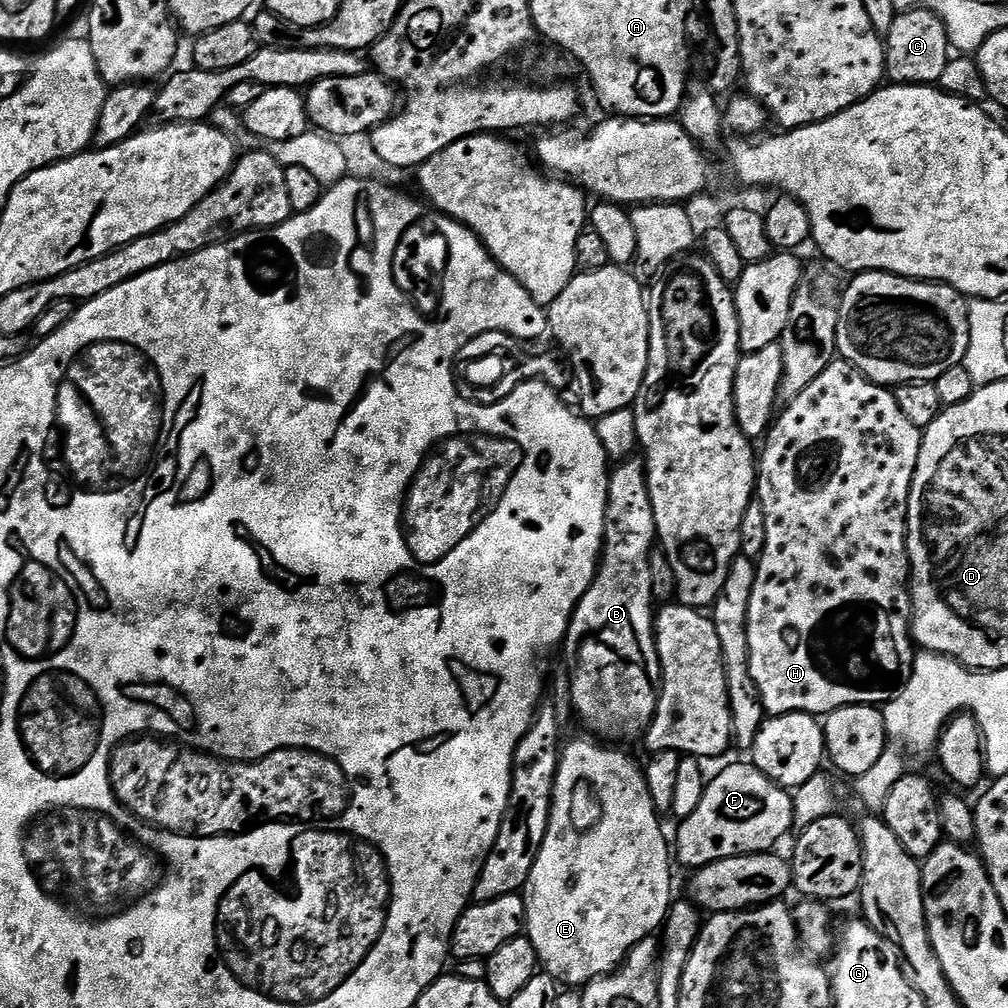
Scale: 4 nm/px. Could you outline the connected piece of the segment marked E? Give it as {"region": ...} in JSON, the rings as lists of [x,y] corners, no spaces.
{"region":[[[599,739],[572,740],[563,745],[560,754],[560,765],[556,771],[554,794],[552,795],[552,813],[546,830],[546,838],[538,850],[538,858],[530,870],[530,878],[524,883],[522,895],[524,898],[524,918],[528,941],[540,959],[540,968],[553,980],[564,986],[583,986],[600,976],[606,976],[616,971],[630,954],[630,950],[638,942],[649,939],[652,931],[659,929],[668,918],[668,910],[674,903],[672,896],[672,864],[670,859],[670,844],[664,841],[664,832],[660,829],[661,817],[650,798],[650,790],[646,786],[643,767],[632,756],[619,752],[619,747],[605,746]]]}

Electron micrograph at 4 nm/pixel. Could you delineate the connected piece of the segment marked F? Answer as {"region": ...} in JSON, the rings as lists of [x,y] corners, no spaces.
{"region":[[[732,764],[708,780],[708,788],[702,794],[702,802],[698,802],[698,810],[694,810],[694,814],[690,814],[685,820],[679,821],[678,827],[680,829],[676,832],[676,844],[674,840],[674,856],[677,861],[680,859],[688,870],[705,868],[707,864],[713,864],[722,858],[772,852],[775,844],[788,831],[793,831],[792,796],[789,789],[782,788],[770,778],[766,778],[766,774],[758,771],[755,764]]]}

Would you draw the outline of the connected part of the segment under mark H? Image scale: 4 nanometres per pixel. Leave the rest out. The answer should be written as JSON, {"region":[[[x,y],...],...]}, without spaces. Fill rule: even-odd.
{"region":[[[843,358],[832,361],[798,398],[787,401],[784,413],[775,417],[768,430],[764,453],[758,456],[758,502],[766,514],[766,546],[756,561],[754,594],[750,594],[748,637],[750,638],[750,674],[756,683],[760,701],[768,716],[791,712],[809,712],[823,718],[851,704],[883,706],[904,687],[912,673],[914,641],[910,631],[912,594],[908,563],[908,499],[920,453],[922,430],[902,414],[895,395],[885,385],[863,376]]]}

